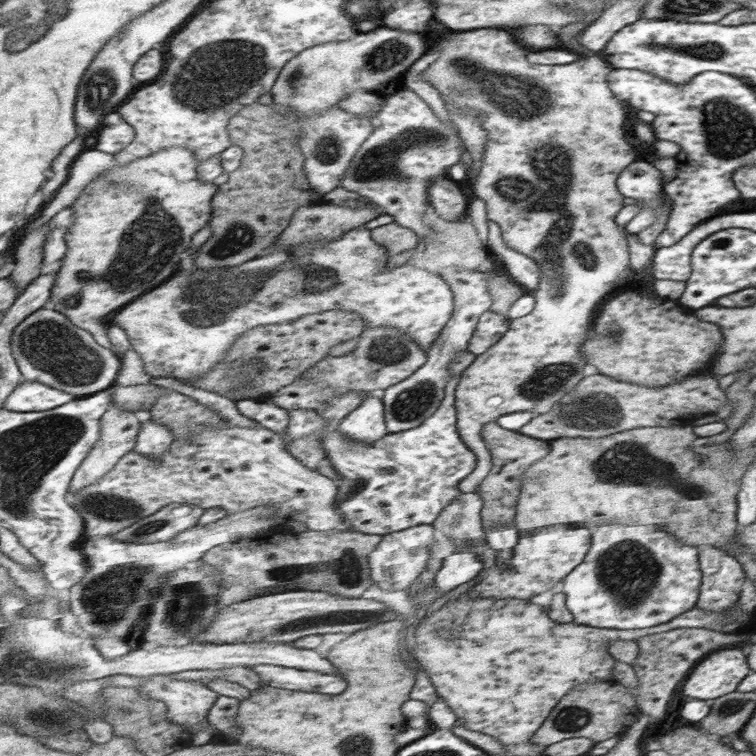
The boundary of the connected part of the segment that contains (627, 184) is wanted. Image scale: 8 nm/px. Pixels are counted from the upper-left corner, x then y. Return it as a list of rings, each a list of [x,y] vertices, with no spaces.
[[[636,160],[624,174],[620,174],[620,190],[624,190],[624,196],[636,200],[636,206],[640,212],[636,214],[626,227],[626,231],[632,235],[638,235],[657,220],[656,210],[664,203],[664,188],[662,184],[662,172],[656,170],[646,160]]]

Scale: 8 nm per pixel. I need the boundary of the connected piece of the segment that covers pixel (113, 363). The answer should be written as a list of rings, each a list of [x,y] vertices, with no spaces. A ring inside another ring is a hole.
[[[42,308],[28,317],[16,329],[13,337],[16,360],[28,382],[44,382],[50,386],[75,394],[78,398],[89,397],[96,392],[113,390],[123,369],[123,359],[114,349],[105,348],[96,342],[96,336],[80,328],[72,319],[58,310]]]

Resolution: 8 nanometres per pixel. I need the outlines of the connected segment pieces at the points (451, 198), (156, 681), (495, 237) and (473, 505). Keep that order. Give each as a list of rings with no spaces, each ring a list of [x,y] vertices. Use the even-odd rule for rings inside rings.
[[[448,177],[436,178],[429,188],[428,202],[444,220],[457,222],[462,213],[467,215],[468,198],[462,194],[456,181]]]
[[[158,675],[154,678],[143,678],[145,684],[139,686],[141,693],[145,697],[153,698],[155,701],[166,702],[168,704],[168,718],[172,722],[187,726],[195,734],[194,744],[207,745],[215,740],[218,730],[208,728],[208,714],[218,702],[220,693],[202,682],[191,682],[190,680],[176,679],[168,675]]]
[[[488,220],[488,244],[500,260],[513,280],[524,289],[525,295],[536,290],[540,282],[540,265],[532,257],[519,253],[504,243],[501,227]]]
[[[462,493],[446,506],[431,524],[438,536],[464,539],[468,545],[486,543],[481,515],[484,511],[478,493]]]

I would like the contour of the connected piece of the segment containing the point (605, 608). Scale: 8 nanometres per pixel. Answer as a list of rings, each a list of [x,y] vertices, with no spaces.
[[[607,523],[604,526],[593,528],[591,533],[591,548],[587,552],[588,558],[584,557],[584,566],[580,566],[580,570],[576,570],[576,574],[572,574],[572,578],[564,577],[563,593],[567,595],[568,610],[574,615],[573,622],[599,629],[634,630],[634,628],[650,628],[650,626],[658,626],[658,624],[670,622],[676,616],[680,616],[680,614],[684,614],[684,612],[695,608],[696,604],[698,604],[703,584],[702,567],[699,564],[699,551],[700,547],[684,544],[675,534],[664,532],[660,524],[626,525]]]

